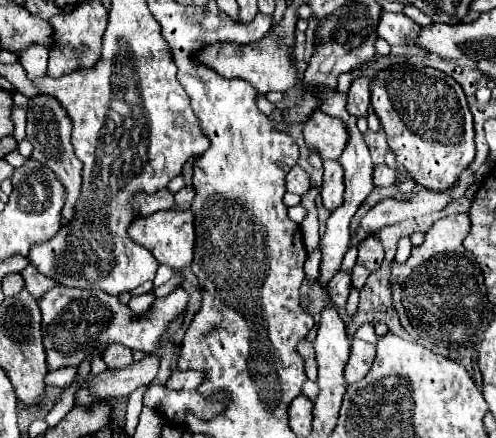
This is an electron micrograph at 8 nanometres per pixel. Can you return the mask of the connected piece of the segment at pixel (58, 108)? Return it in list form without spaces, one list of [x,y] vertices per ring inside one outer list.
[[[53,96],[31,98],[31,104],[27,108],[27,138],[33,144],[31,156],[37,162],[41,162],[43,166],[49,166],[49,170],[53,170],[53,174],[57,174],[57,178],[61,178],[61,184],[65,186],[67,200],[65,200],[65,206],[61,210],[61,226],[65,226],[65,222],[69,222],[69,218],[73,216],[73,206],[77,204],[77,198],[81,194],[83,162],[73,154],[73,146],[69,142],[71,120],[69,120],[69,114],[63,110],[63,106],[59,104],[57,98],[53,98]]]

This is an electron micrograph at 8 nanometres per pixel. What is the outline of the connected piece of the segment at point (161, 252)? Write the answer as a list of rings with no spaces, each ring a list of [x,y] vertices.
[[[159,210],[151,216],[137,216],[129,226],[129,238],[141,246],[145,246],[161,264],[183,270],[193,260],[195,246],[195,228],[193,228],[193,212],[191,210]]]

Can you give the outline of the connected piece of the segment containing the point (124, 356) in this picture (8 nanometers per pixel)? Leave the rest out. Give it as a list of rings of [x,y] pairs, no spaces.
[[[109,344],[105,348],[105,352],[101,354],[103,362],[107,364],[109,370],[117,370],[117,368],[125,368],[133,362],[133,354],[129,348],[121,346],[121,344]]]

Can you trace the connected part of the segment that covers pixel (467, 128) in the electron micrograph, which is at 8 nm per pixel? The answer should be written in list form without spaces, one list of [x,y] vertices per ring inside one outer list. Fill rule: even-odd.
[[[405,62],[391,64],[385,70],[379,70],[371,82],[371,106],[381,120],[381,126],[387,134],[387,142],[397,158],[397,164],[405,172],[409,172],[419,186],[441,192],[453,186],[459,180],[459,174],[473,162],[475,156],[473,114],[467,106],[461,86],[445,72]]]

